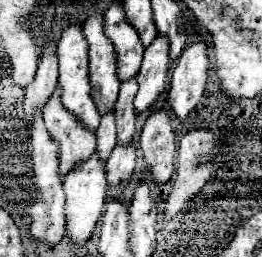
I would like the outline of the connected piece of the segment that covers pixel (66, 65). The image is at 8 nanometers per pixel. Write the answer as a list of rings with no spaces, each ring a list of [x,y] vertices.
[[[69,25],[59,39],[59,83],[61,83],[61,101],[63,105],[77,115],[77,119],[89,129],[99,127],[101,115],[97,115],[97,107],[93,107],[93,99],[89,99],[89,53],[85,37],[81,37],[81,25]]]

